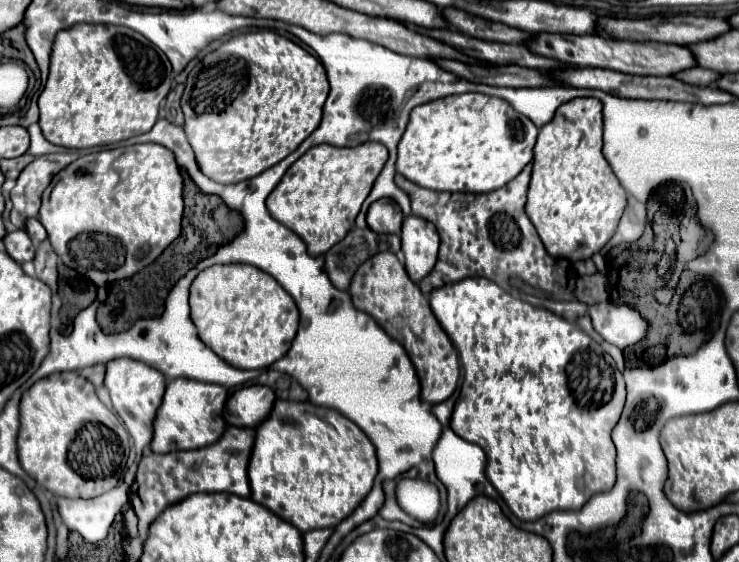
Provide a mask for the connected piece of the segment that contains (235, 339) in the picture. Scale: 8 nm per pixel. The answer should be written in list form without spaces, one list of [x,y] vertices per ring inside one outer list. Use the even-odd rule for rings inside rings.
[[[224,264],[200,272],[190,286],[190,316],[198,338],[240,370],[262,370],[282,358],[298,330],[298,308],[266,272],[250,264]]]

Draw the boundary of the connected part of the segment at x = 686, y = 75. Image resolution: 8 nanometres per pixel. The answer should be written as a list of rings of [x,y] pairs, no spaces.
[[[698,66],[688,68],[688,70],[680,70],[678,74],[674,74],[676,80],[686,82],[686,84],[692,84],[692,86],[700,86],[700,88],[706,88],[706,86],[714,84],[716,82],[716,76],[720,76],[720,74],[710,72],[710,70],[704,70],[704,68],[698,68]]]

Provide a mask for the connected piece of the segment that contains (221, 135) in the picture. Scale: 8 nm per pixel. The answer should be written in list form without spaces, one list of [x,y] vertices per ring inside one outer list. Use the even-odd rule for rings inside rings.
[[[270,30],[232,36],[220,48],[208,52],[190,70],[184,86],[186,88],[180,102],[184,112],[184,132],[202,174],[220,184],[234,184],[258,176],[294,152],[320,124],[322,106],[330,90],[320,60],[302,46]]]

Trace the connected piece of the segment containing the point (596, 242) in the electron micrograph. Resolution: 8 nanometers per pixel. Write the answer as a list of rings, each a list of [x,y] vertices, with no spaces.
[[[576,98],[562,104],[554,118],[540,128],[534,160],[532,178],[526,200],[526,214],[534,222],[540,240],[554,258],[584,260],[598,252],[616,232],[618,220],[626,206],[626,192],[602,156],[602,102],[598,98]]]

